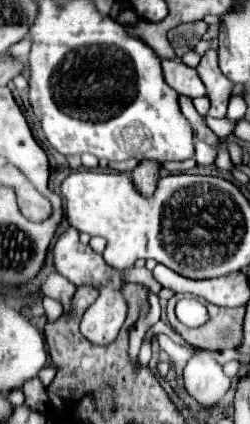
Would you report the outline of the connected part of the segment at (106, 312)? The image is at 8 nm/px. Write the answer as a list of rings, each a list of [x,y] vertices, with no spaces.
[[[67,228],[59,236],[53,252],[55,252],[55,266],[61,276],[65,276],[75,286],[89,286],[91,284],[99,290],[97,302],[93,306],[89,306],[89,310],[85,312],[85,316],[81,320],[81,334],[87,340],[91,340],[93,344],[111,344],[117,338],[117,334],[123,326],[123,320],[127,316],[127,302],[121,294],[121,288],[125,284],[121,278],[121,270],[107,266],[105,260],[101,258],[101,254],[93,252],[89,244],[81,244],[79,232],[75,228]]]

